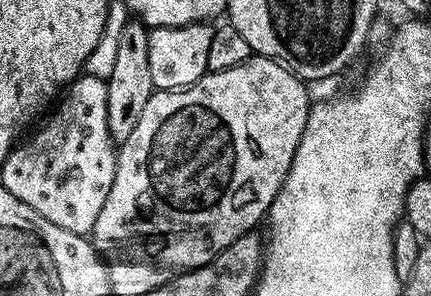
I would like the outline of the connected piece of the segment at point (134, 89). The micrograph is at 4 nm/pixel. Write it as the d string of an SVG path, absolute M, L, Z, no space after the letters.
M132 18L122 27L119 35L118 51L115 57L113 73L107 78L106 106L108 107L108 130L113 141L122 142L130 138L134 126L138 126L138 118L142 118L142 110L146 102L150 102L153 94L150 78L150 38L149 29L139 20Z

